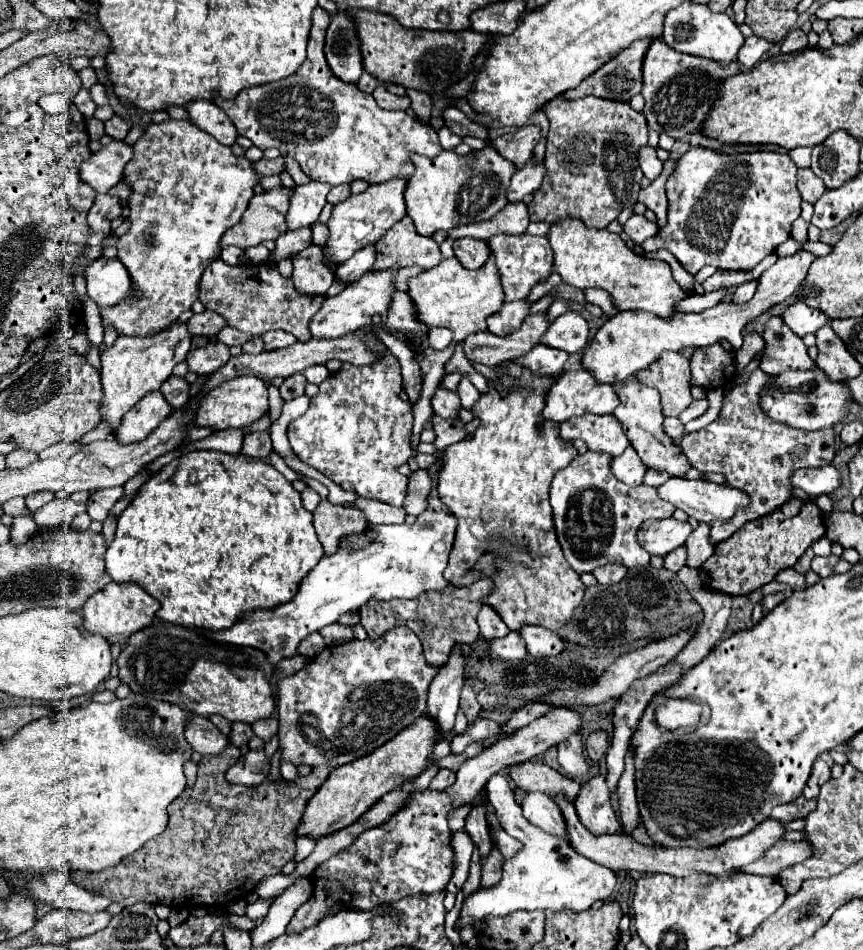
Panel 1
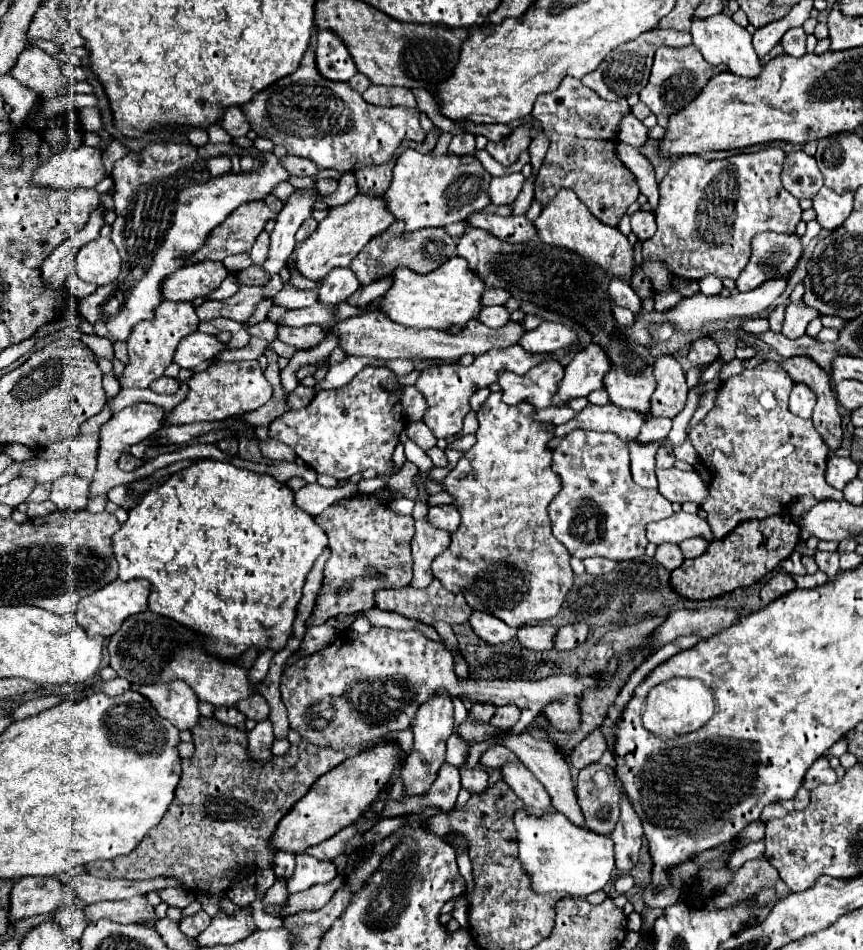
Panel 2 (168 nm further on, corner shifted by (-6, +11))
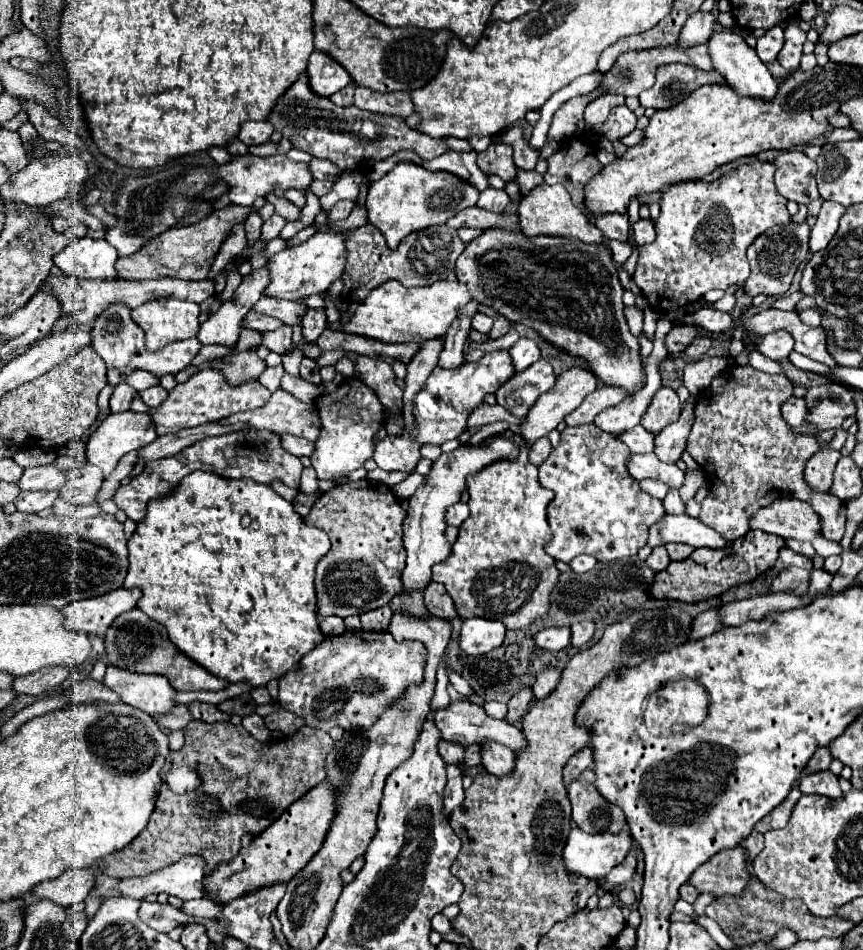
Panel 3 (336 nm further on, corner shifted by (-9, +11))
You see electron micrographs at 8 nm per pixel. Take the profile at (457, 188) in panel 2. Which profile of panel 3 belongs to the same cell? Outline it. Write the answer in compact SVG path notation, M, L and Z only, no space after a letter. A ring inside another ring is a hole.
M399 161L385 177L369 185L367 193L367 211L369 223L373 223L387 239L387 245L395 249L403 237L413 231L445 225L449 217L455 217L459 211L473 207L477 203L479 191L473 189L461 177L453 177L453 173L429 171L411 161Z

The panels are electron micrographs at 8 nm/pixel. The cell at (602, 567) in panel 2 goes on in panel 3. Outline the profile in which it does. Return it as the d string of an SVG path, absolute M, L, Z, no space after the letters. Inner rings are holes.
M579 555L579 557L575 557L569 565L571 565L573 571L577 571L577 573L587 573L589 569L595 569L597 559L595 559L595 557L589 557L589 555Z

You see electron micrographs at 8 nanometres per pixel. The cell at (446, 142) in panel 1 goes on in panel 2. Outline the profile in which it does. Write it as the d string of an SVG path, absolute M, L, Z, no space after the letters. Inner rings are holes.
M460 133L454 135L454 139L448 145L448 155L474 155L474 147L476 147L476 139L470 133Z

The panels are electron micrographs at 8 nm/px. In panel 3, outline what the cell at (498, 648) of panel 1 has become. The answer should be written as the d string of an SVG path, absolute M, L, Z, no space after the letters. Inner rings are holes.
M547 627L547 629L539 631L537 635L533 635L533 641L541 649L561 651L561 649L569 647L569 637L571 637L569 627Z

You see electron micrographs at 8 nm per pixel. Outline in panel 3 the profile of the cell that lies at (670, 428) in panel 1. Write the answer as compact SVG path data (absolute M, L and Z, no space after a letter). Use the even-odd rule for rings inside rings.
M637 425L631 431L621 433L619 437L621 437L621 441L625 441L629 445L631 453L651 453L653 451L655 435L651 435L643 425Z

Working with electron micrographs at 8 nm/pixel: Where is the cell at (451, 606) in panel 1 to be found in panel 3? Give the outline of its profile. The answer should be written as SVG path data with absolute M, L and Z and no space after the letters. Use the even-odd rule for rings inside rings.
M431 581L425 589L425 607L433 617L441 617L445 621L451 621L457 617L453 599L449 597L449 593L445 593L445 587L435 581Z

